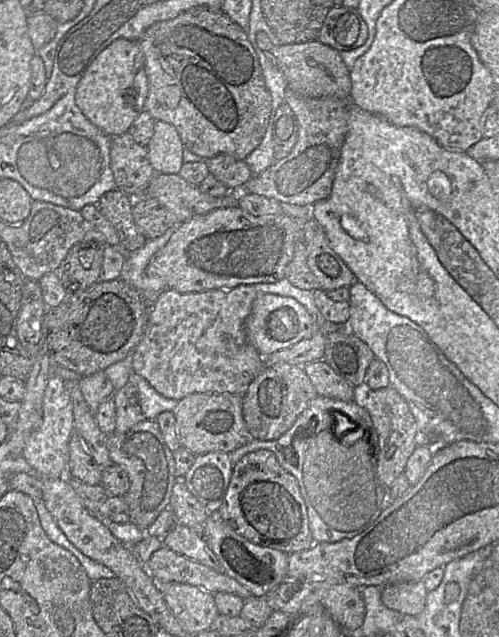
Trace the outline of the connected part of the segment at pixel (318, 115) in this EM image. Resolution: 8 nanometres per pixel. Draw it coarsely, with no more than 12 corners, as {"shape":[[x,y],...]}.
{"shape":[[286,91],[291,152],[241,187],[278,202],[327,199],[348,131],[345,98]]}

